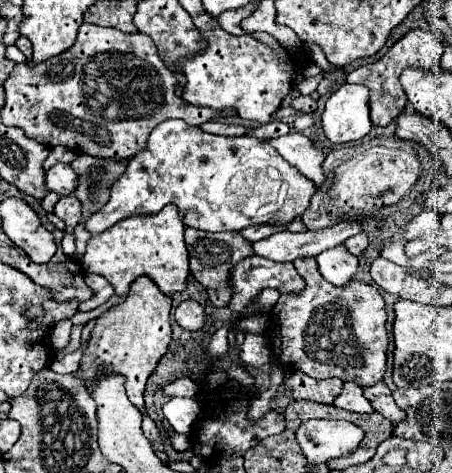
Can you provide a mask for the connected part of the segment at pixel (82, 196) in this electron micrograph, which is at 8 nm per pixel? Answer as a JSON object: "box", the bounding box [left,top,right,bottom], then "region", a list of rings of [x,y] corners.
{"box":[71,155,129,217],"region":[[[77,155],[71,163],[73,169],[79,169],[79,185],[75,189],[75,197],[83,205],[83,217],[89,217],[97,209],[101,209],[109,199],[111,183],[125,173],[129,159],[113,161],[113,159],[97,159],[93,155]]]}

